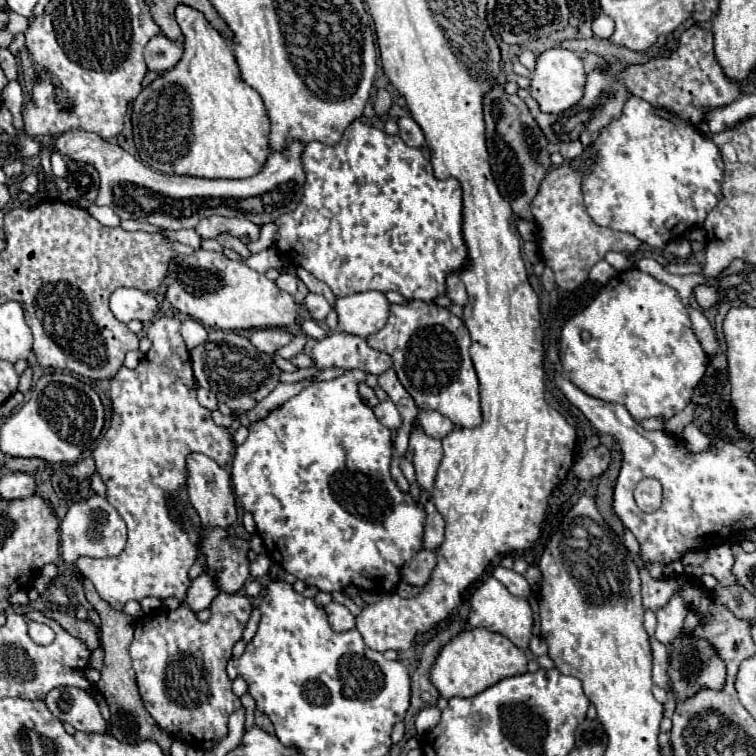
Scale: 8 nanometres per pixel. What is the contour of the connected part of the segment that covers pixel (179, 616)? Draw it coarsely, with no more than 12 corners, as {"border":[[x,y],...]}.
{"border":[[220,592],[136,622],[158,726],[208,752],[240,708],[226,664],[254,604]]}

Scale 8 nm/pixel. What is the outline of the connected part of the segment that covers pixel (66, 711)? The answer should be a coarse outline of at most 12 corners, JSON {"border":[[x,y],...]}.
{"border":[[74,686],[46,696],[48,710],[82,732],[106,732],[98,702]]}

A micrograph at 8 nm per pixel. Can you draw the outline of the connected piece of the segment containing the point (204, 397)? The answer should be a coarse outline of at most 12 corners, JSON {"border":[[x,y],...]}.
{"border":[[198,388],[198,402],[218,410],[218,400],[210,390]]}

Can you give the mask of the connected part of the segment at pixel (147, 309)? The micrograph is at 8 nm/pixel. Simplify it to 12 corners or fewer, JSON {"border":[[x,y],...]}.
{"border":[[118,288],[110,310],[124,324],[156,318],[158,300],[136,288]]}

